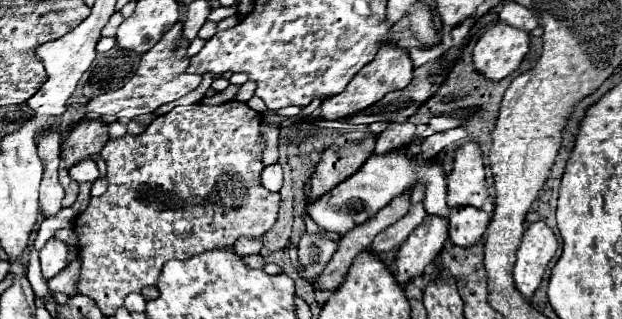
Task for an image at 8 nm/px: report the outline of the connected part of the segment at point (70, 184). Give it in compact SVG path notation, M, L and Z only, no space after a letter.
M64 167L60 169L60 183L62 183L64 191L66 191L66 197L64 197L62 205L70 207L76 201L76 197L78 197L78 183L68 175L68 171Z

